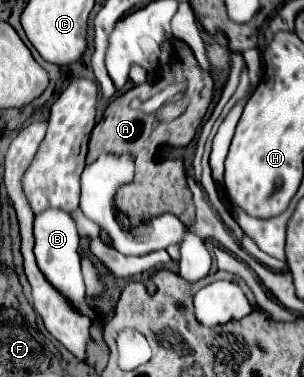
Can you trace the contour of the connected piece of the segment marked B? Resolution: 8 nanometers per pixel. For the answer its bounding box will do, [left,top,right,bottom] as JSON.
[34,210,96,318]

